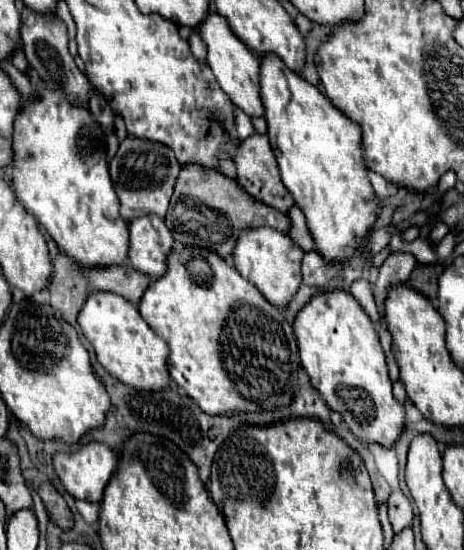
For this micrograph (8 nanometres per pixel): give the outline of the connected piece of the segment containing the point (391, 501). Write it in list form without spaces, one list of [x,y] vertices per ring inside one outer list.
[[[401,489],[391,491],[389,499],[387,499],[387,513],[389,513],[389,521],[395,533],[399,533],[405,527],[411,527],[413,521],[413,509],[411,503],[407,501],[407,497],[401,493]]]

